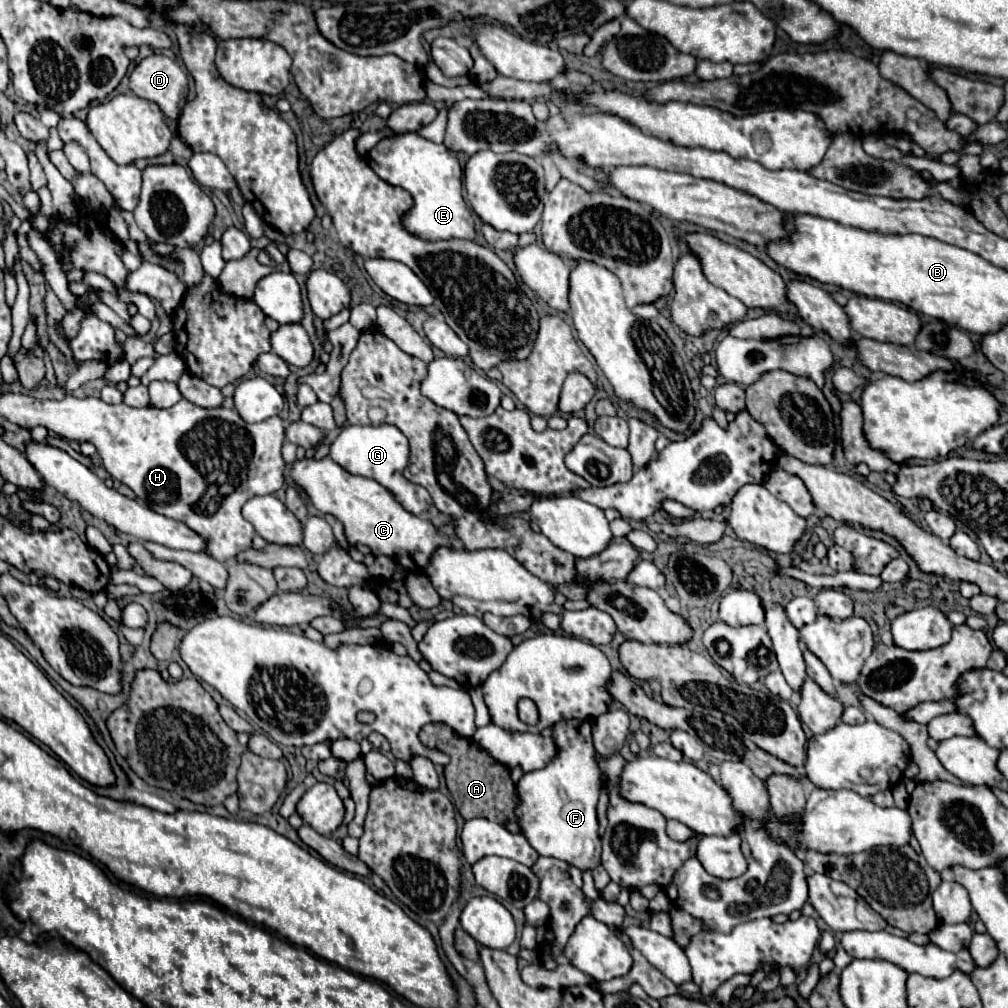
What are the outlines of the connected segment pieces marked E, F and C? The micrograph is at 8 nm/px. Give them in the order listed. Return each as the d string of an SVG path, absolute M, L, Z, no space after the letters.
M418 133L392 135L382 139L370 153L368 165L376 171L380 179L390 185L398 185L406 189L414 205L404 213L404 229L412 231L412 235L428 241L440 239L466 239L472 241L476 237L474 217L468 211L462 199L462 169L452 151L444 145L432 143Z
M560 721L552 727L552 739L556 743L556 759L548 763L542 769L524 773L518 781L518 807L516 817L522 827L524 837L528 843L540 853L556 859L564 859L566 863L572 863L578 869L594 869L600 865L600 853L602 853L602 839L598 835L598 817L596 817L596 805L598 805L598 793L602 785L602 771L596 763L596 749L592 745L590 735L590 721Z
M330 457L298 459L290 467L290 477L294 479L294 485L306 491L316 509L342 521L348 545L364 543L374 555L386 555L410 569L424 569L436 547L452 547L450 539L444 537L432 521L408 513L380 483L344 471L344 467L334 463Z

